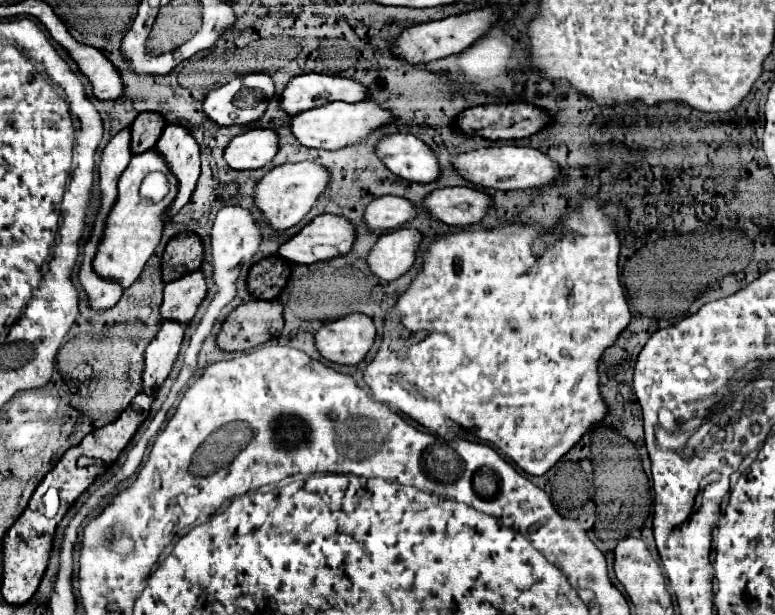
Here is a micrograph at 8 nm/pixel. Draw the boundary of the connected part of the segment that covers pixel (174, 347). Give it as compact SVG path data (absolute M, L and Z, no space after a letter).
M164 321L158 335L144 353L144 375L142 375L144 391L160 387L162 381L170 375L172 365L180 353L182 341L184 341L184 325L180 325L178 321Z

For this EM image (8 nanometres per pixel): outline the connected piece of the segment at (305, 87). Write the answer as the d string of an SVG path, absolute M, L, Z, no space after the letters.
M308 73L294 77L284 93L280 95L282 109L290 115L298 115L306 109L320 107L330 101L346 101L356 103L364 101L368 95L368 89L360 85L358 81L352 81L350 77L340 75L320 75L320 73Z

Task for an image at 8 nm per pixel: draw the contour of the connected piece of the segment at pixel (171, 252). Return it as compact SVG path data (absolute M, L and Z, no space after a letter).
M196 233L176 235L164 251L162 259L162 279L174 281L190 271L200 269L204 261L204 243Z

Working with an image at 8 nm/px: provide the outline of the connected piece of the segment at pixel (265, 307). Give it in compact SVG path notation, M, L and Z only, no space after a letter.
M248 301L234 309L218 335L218 345L224 351L252 349L272 337L278 337L284 329L284 307L274 301Z

